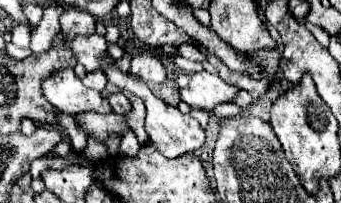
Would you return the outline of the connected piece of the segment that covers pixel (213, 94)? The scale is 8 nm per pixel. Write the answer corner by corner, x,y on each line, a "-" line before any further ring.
200,71
190,77
188,87
180,89
180,99
190,107
212,111
220,103
234,103
238,91
238,87
224,83
220,75

